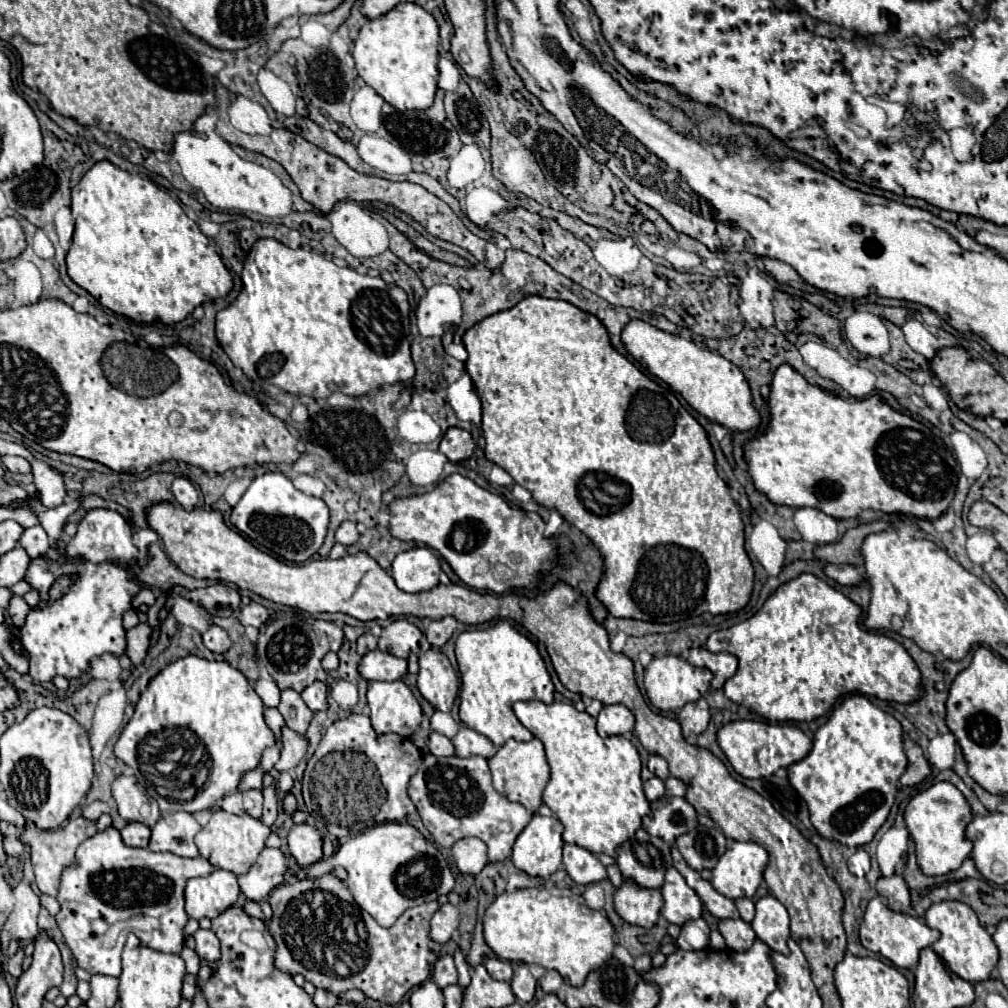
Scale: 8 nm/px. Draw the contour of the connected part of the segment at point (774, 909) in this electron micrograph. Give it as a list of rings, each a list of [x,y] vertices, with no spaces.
[[[765,895],[757,901],[757,913],[751,921],[753,931],[757,937],[769,945],[769,949],[779,951],[783,955],[789,953],[787,939],[791,937],[789,931],[789,913],[773,895]]]

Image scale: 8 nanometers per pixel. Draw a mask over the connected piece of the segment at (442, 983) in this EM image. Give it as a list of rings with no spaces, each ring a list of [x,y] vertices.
[[[445,955],[445,957],[437,959],[437,963],[433,965],[433,981],[441,989],[457,983],[457,969],[455,969],[455,963],[453,963],[451,955]]]

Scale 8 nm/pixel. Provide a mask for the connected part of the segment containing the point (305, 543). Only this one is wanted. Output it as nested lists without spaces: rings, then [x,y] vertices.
[[[269,471],[251,481],[241,501],[233,507],[231,523],[267,553],[291,563],[303,563],[323,545],[329,509],[323,499],[297,491],[283,473]]]

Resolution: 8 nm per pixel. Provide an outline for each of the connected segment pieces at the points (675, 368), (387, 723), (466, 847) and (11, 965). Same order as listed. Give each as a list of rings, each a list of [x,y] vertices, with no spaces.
[[[633,319],[623,327],[621,341],[629,355],[633,355],[649,373],[679,391],[681,397],[709,421],[717,421],[731,431],[749,431],[759,425],[761,419],[751,405],[751,391],[745,375],[717,351],[697,345],[693,339],[661,331],[641,319]]]
[[[401,679],[393,683],[375,681],[367,691],[367,701],[377,733],[411,737],[421,725],[421,705]]]
[[[475,837],[459,839],[451,847],[451,853],[457,869],[465,875],[479,875],[487,865],[487,847],[481,839]]]
[[[17,951],[17,953],[15,953],[15,955],[13,955],[9,961],[7,961],[7,965],[5,965],[5,969],[7,969],[7,971],[9,971],[9,973],[15,977],[15,979],[17,979],[17,977],[23,973],[23,971],[21,971],[23,957],[25,957],[25,955],[23,955],[23,951]]]

